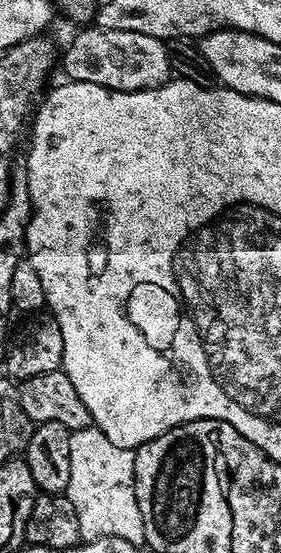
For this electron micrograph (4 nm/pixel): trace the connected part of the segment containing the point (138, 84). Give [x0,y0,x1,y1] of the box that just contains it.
[65,26,171,92]

